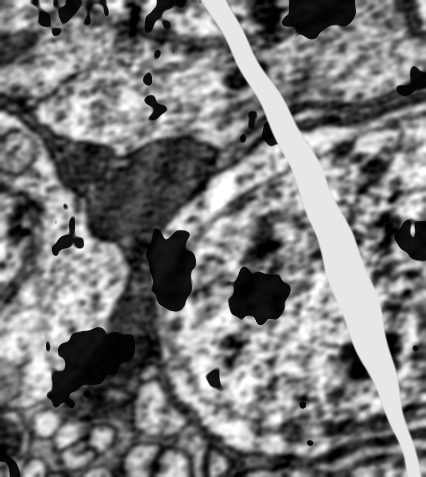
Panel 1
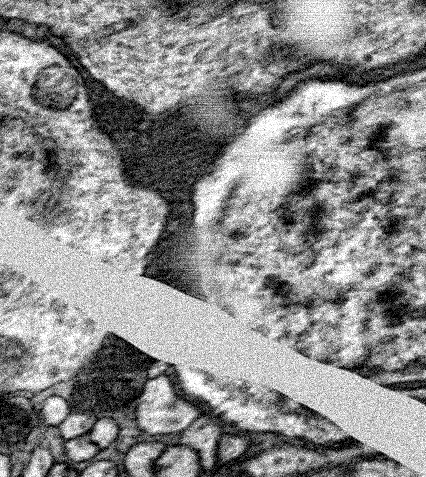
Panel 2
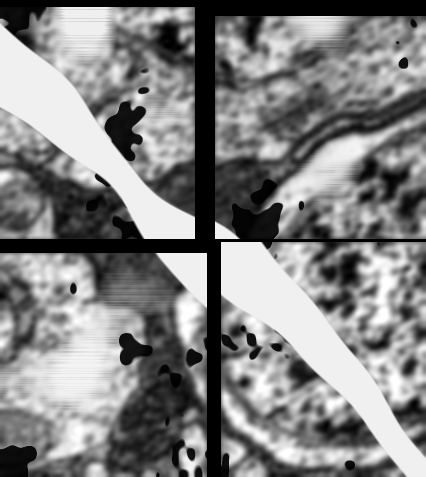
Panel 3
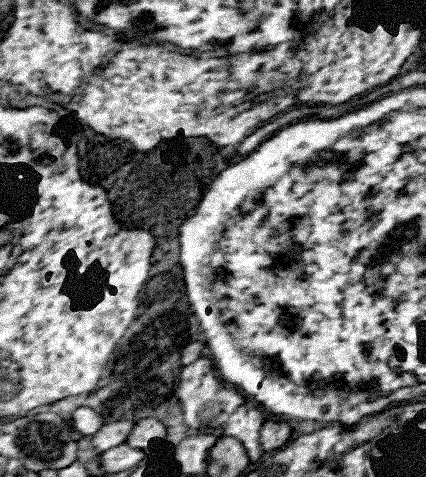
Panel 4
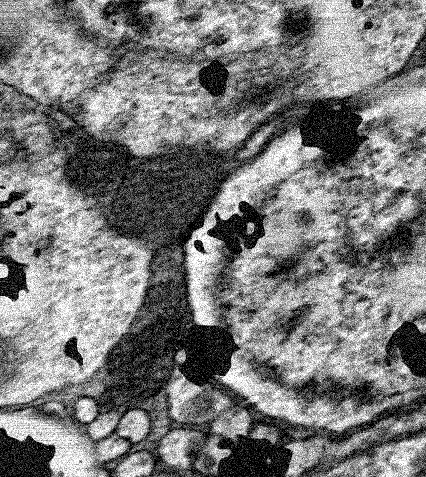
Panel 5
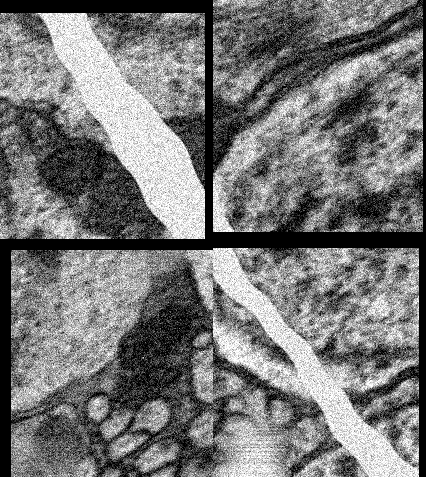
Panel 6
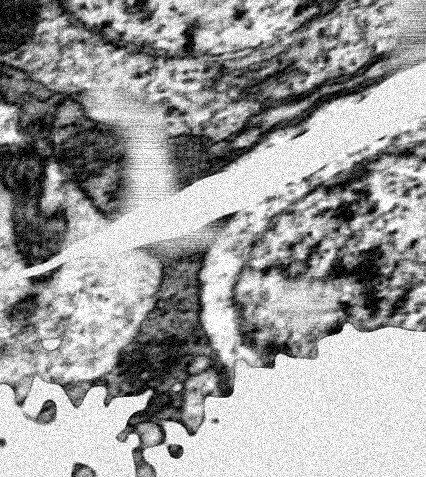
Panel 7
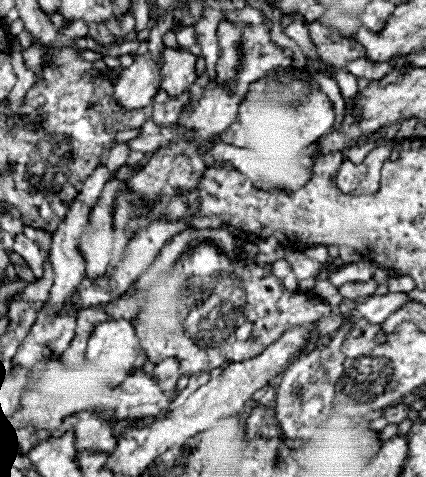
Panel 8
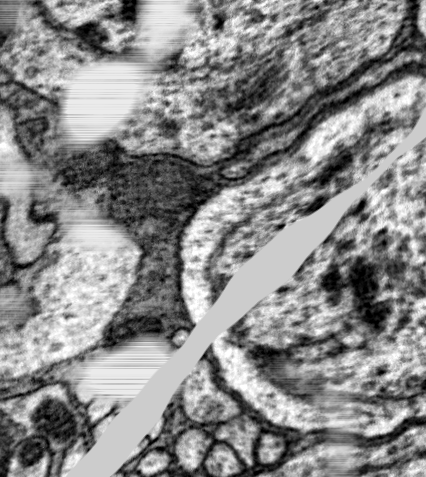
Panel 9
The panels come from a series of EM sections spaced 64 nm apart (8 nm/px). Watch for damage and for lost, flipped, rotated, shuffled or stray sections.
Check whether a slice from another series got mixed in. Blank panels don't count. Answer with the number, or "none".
8

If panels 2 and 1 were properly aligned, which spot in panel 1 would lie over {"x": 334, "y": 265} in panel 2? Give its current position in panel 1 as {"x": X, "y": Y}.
{"x": 295, "y": 323}

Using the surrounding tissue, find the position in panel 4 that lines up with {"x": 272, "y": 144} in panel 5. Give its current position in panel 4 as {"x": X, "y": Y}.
{"x": 263, "y": 150}

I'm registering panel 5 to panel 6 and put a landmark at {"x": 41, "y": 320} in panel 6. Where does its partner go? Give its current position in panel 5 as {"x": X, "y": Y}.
{"x": 31, "y": 322}

